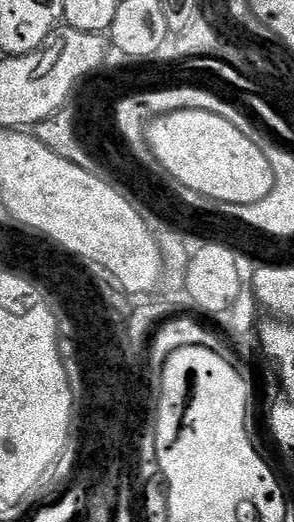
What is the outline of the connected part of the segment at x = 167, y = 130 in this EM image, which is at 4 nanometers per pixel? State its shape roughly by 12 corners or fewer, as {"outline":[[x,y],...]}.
{"outline":[[181,110],[146,125],[148,149],[179,185],[253,204],[269,160],[237,126]]}

